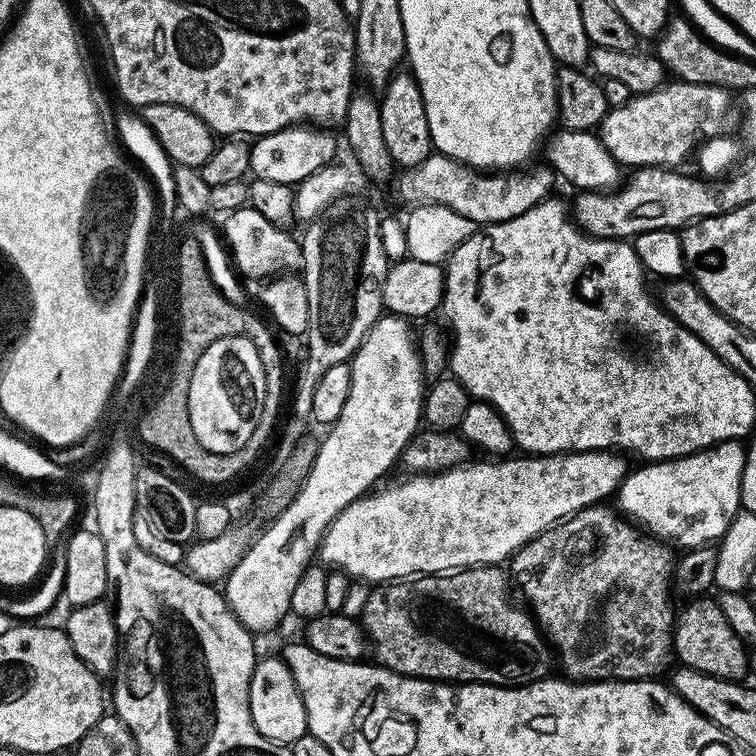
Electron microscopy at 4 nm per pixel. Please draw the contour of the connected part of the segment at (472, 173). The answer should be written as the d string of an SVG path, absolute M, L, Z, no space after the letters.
M433 151L426 162L399 173L400 196L408 206L437 204L454 210L454 214L462 214L462 218L470 218L478 226L497 224L518 218L518 214L526 214L526 210L549 199L551 192L548 191L552 188L554 172L551 167L543 167L529 167L527 170L477 170L469 164Z

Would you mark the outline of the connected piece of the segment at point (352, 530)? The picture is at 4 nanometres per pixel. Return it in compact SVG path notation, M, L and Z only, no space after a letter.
M616 450L558 452L554 456L520 454L517 457L517 460L500 458L488 462L492 464L465 462L445 472L412 474L401 484L381 487L361 496L350 502L350 506L346 506L346 510L342 510L342 514L338 514L325 530L324 541L318 549L319 563L324 566L332 564L328 566L353 581L367 582L372 586L421 574L447 574L462 568L500 566L546 529L583 508L607 501L604 499L607 496L609 499L620 489L620 483L630 471L630 464L624 461L627 459Z

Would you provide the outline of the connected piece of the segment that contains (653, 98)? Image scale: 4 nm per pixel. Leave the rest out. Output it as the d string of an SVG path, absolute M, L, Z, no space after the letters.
M685 80L665 82L653 92L634 94L622 106L609 107L598 135L602 146L606 146L616 163L625 169L676 170L691 152L693 155L698 142L713 140L715 136L731 133L735 124L737 127L738 116L736 120L732 99L733 93L726 88L691 84Z

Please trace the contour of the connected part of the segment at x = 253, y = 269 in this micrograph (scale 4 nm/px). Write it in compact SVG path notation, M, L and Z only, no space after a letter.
M251 206L240 207L229 213L223 220L225 238L235 269L237 268L250 278L273 277L280 271L296 272L304 265L303 245L290 236L287 229L269 221Z

